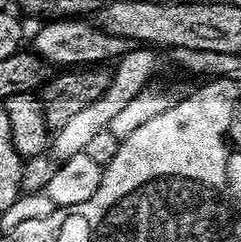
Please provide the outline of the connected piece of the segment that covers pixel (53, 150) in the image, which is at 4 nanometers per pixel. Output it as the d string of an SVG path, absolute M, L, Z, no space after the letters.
M138 46L129 49L121 59L117 61L116 70L113 71L112 82L106 92L96 101L82 108L77 114L70 116L66 123L55 129L51 140L49 141L48 155L56 164L65 162L71 156L83 153L84 148L90 144L91 138L95 133L107 129L112 118L121 111L130 100L134 99L145 86L150 74L156 66L156 53L153 49L146 46Z

